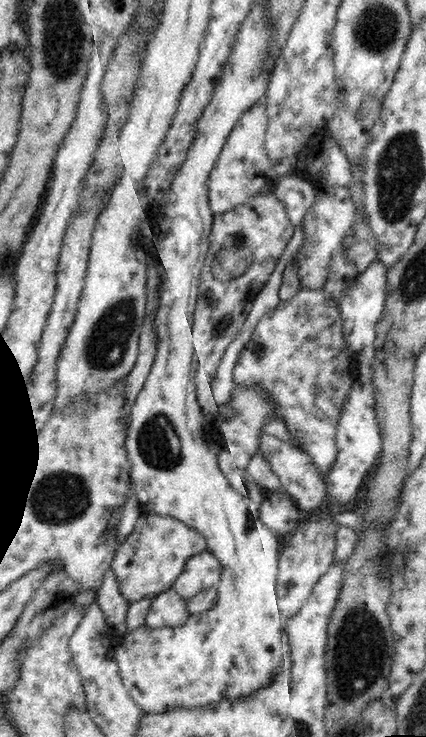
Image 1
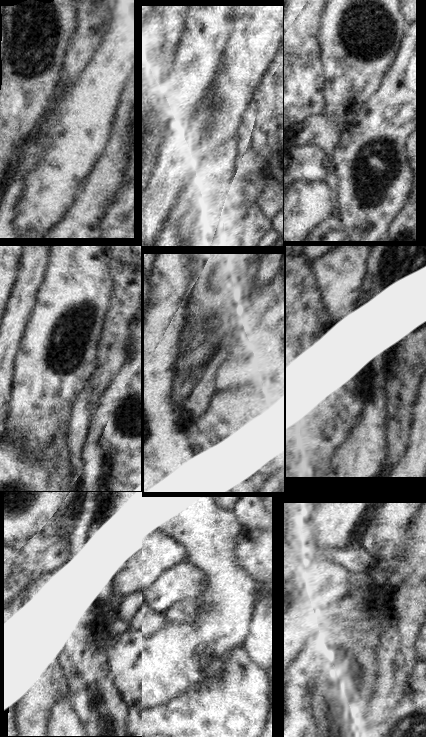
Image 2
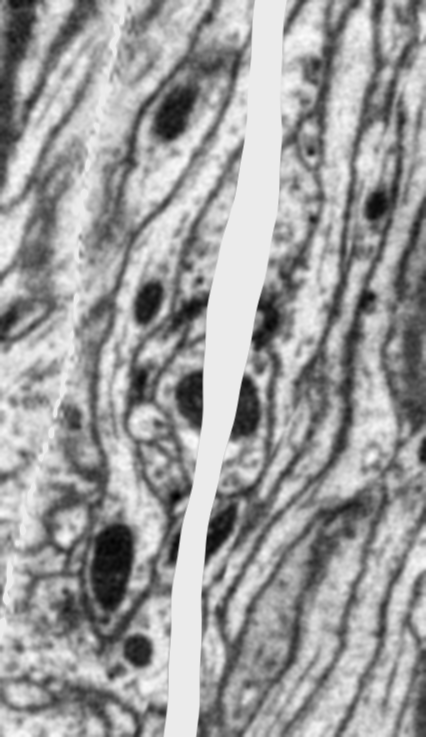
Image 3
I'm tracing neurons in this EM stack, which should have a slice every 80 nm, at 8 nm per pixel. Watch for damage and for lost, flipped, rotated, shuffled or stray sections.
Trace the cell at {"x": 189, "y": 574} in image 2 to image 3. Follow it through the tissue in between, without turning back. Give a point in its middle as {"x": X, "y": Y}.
{"x": 67, "y": 524}

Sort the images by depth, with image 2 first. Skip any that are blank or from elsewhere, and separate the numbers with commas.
2, 1, 3

